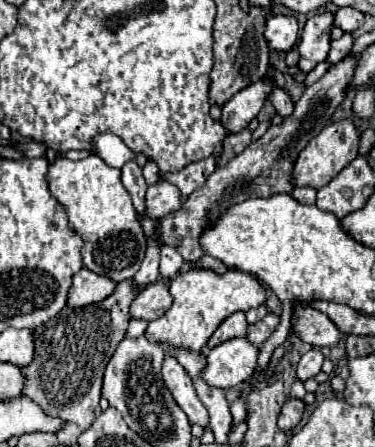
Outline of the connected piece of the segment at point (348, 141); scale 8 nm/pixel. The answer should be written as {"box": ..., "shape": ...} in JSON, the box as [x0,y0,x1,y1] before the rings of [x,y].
{"box":[290,119,358,189],"shape":[[[344,119],[344,121],[336,121],[328,127],[324,127],[298,155],[294,169],[292,169],[292,179],[290,183],[294,187],[314,187],[320,189],[326,183],[330,183],[354,157],[358,155],[358,131],[354,127],[352,121]]]}

